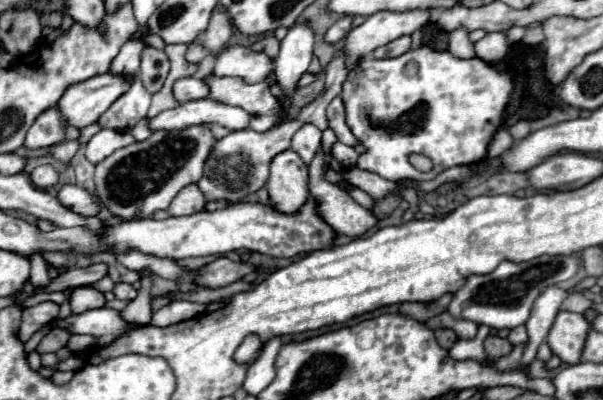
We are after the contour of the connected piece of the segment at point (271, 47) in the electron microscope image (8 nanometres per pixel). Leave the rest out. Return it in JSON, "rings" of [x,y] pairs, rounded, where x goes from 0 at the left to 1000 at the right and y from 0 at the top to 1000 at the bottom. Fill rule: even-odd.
{"rings":[[[438,90],[438,95],[431,95],[431,100],[425,100],[418,110],[418,125],[421,130],[441,130],[444,145],[454,150],[458,135],[461,135],[461,125],[464,125],[464,105],[454,90]]]}

